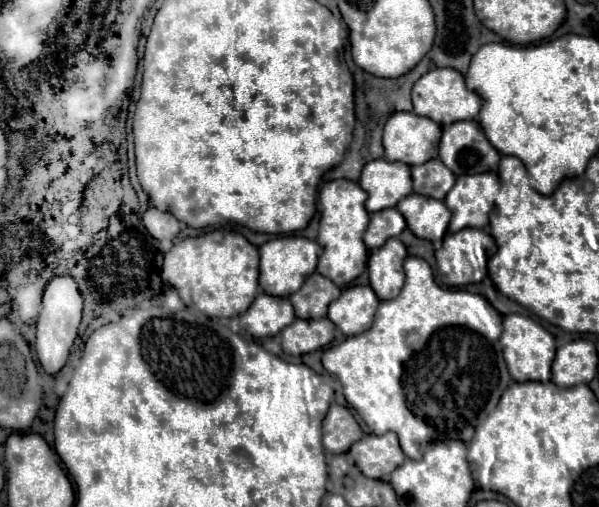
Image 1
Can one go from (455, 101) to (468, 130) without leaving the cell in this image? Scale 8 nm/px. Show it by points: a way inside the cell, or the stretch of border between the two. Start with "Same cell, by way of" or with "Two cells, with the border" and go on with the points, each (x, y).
Two cells, with the border (443, 128), (452, 125), (452, 123), (457, 123), (458, 121), (476, 120)

